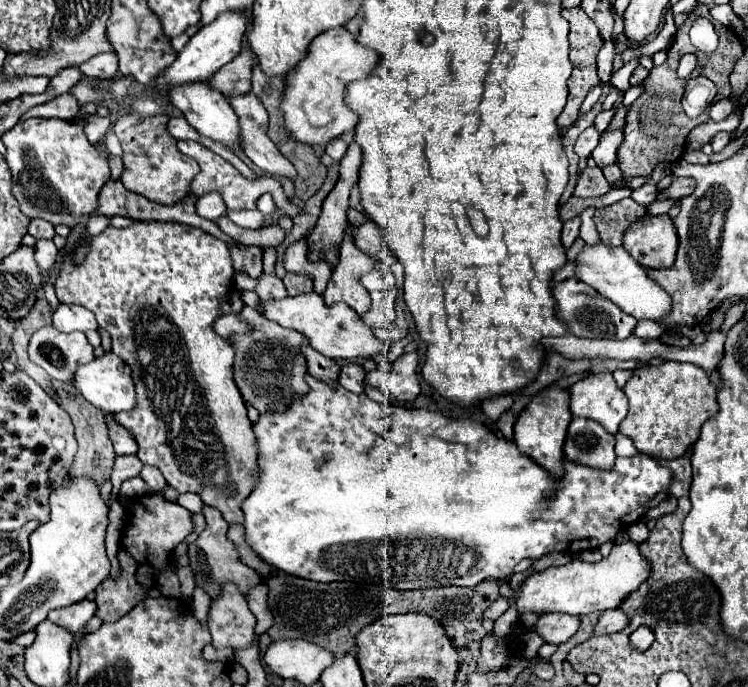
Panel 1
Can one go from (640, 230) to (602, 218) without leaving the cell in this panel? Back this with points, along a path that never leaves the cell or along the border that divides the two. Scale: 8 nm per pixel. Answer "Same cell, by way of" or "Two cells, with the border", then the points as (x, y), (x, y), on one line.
Two cells, with the border (622, 247), (624, 243), (623, 237), (625, 236), (627, 229), (633, 223), (635, 223), (636, 220), (641, 219), (641, 217), (644, 217), (646, 214)

